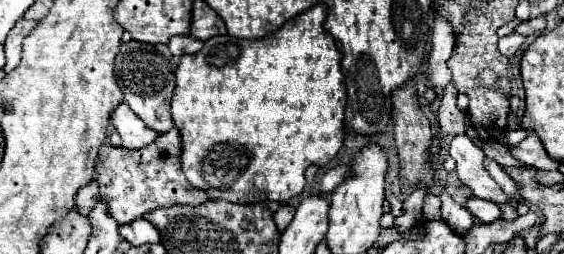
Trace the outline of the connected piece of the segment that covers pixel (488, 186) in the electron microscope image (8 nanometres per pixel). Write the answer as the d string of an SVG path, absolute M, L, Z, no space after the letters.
M460 133L450 143L450 155L456 161L458 179L474 193L474 197L484 201L508 203L510 197L496 185L496 181L484 169L484 151L476 147L468 135Z

